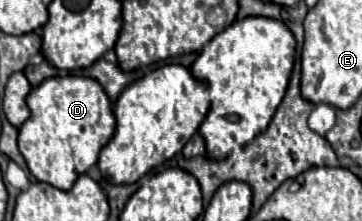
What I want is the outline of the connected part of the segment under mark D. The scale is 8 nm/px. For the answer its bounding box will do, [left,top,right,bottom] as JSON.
[19,77,115,191]

